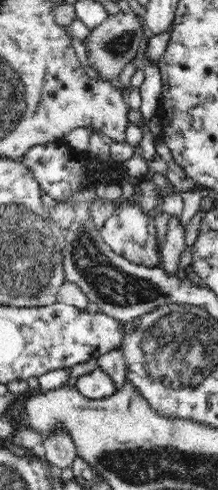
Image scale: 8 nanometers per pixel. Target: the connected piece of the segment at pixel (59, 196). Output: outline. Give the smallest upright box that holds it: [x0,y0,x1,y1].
[20,141,128,202]

